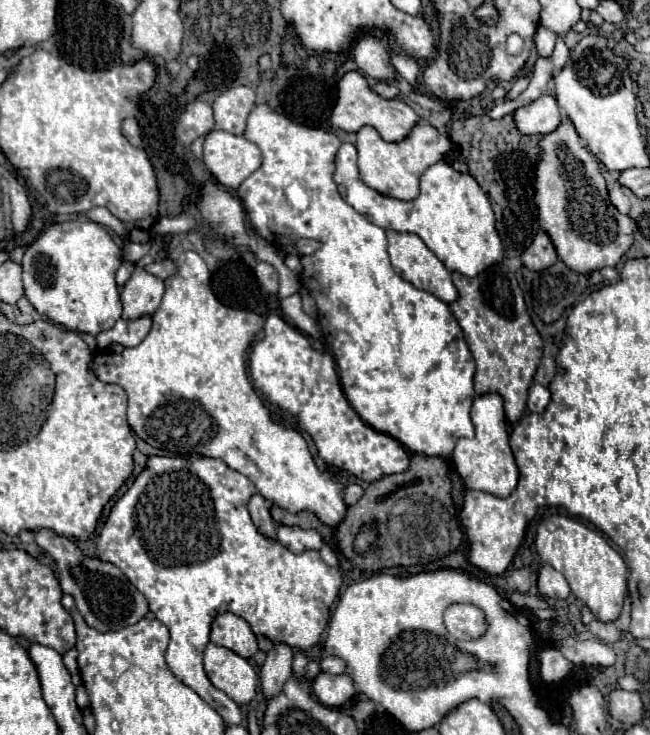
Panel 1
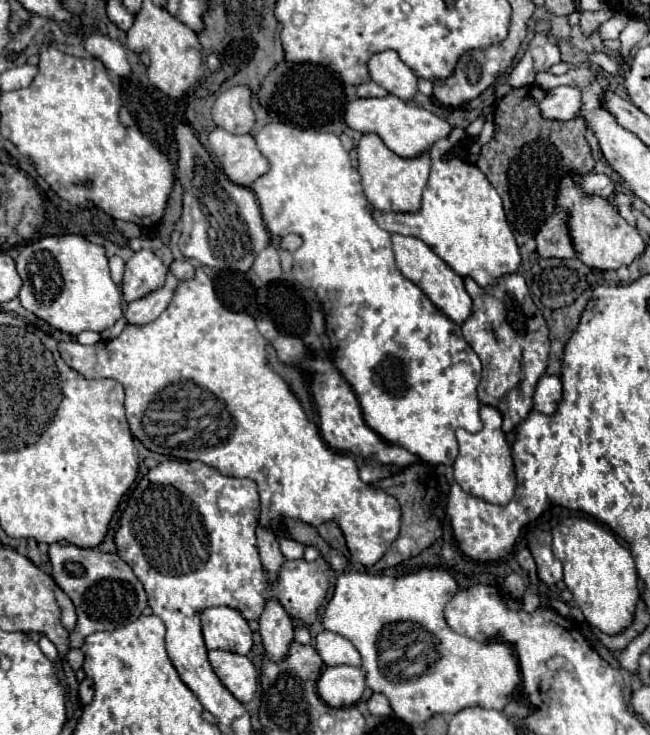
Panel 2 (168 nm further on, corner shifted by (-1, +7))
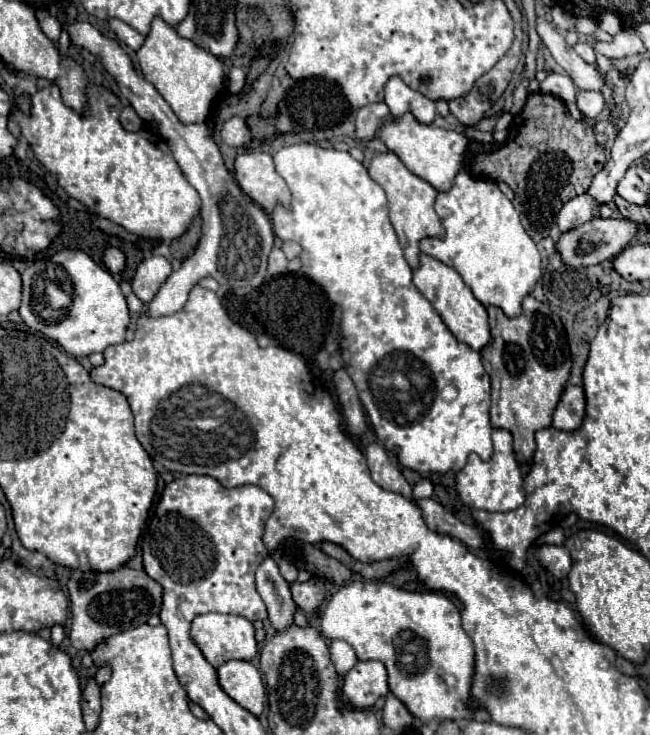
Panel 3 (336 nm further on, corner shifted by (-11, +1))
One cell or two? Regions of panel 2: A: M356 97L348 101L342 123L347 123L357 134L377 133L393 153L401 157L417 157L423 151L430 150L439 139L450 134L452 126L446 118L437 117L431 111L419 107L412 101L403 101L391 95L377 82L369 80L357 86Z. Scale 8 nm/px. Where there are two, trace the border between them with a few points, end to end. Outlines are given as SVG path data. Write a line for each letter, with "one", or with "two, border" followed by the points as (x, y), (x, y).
A: two, border (389, 94), (385, 96), (356, 97)

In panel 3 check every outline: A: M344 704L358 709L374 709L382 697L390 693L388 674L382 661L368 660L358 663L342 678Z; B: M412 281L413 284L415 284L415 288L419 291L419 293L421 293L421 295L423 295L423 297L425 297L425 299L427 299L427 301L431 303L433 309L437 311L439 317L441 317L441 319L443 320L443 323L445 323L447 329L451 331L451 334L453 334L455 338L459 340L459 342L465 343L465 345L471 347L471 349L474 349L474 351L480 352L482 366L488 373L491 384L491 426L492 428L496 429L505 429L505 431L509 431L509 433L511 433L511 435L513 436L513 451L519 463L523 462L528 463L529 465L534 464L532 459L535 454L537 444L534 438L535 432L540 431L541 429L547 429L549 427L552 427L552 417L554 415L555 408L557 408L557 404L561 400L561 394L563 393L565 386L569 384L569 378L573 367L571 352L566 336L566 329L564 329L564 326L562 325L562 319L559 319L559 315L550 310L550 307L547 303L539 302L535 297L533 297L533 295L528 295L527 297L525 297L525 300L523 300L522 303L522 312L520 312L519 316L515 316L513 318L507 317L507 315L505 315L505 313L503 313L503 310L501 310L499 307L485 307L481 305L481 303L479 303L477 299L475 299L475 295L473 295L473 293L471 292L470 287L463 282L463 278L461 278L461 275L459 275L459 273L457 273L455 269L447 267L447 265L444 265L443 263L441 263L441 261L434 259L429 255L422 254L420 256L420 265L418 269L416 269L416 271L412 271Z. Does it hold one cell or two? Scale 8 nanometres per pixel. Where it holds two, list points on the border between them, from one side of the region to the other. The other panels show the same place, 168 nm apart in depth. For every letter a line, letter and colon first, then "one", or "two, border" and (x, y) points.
A: one
B: two, border (486, 307), (490, 340), (479, 351)

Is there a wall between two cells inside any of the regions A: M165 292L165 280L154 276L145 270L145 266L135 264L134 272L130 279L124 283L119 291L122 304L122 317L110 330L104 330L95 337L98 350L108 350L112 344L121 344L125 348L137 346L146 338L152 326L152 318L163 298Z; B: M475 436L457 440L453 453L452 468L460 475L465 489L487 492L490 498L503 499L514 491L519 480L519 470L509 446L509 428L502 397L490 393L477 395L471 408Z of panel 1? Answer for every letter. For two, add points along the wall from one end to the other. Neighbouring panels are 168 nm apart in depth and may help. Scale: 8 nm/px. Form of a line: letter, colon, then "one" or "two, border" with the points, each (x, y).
A: two, border (150, 316), (140, 315), (133, 319), (121, 318)
B: one

